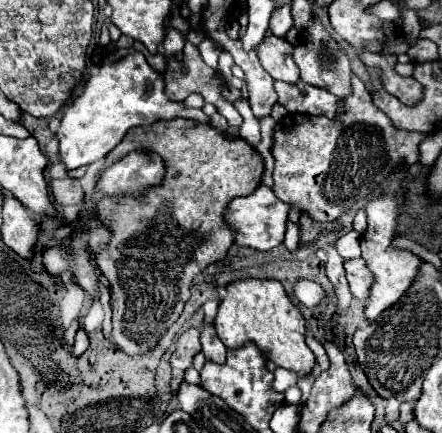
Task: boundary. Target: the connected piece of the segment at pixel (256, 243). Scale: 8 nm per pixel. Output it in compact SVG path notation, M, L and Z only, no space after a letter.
M264 183L256 187L254 193L246 197L232 199L224 209L224 225L234 233L234 245L236 247L250 247L258 251L270 251L276 245L282 243L284 231L286 231L286 219L288 219L290 205L284 205Z

